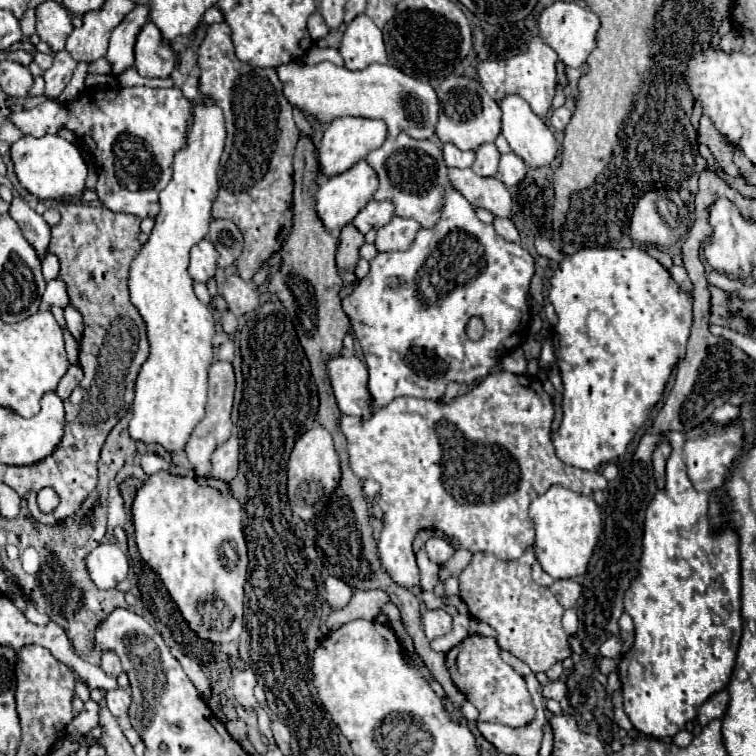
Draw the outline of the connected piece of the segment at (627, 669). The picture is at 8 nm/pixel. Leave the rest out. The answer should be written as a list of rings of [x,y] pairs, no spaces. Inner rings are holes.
[[[710,426],[710,430],[690,430],[686,436],[670,432],[668,440],[672,444],[672,454],[666,464],[666,485],[656,493],[647,507],[638,578],[634,578],[624,594],[624,610],[634,620],[636,640],[634,648],[626,656],[622,656],[622,662],[618,666],[624,710],[634,728],[640,734],[652,738],[672,738],[690,720],[696,718],[700,706],[712,694],[728,686],[742,636],[738,536],[734,530],[724,530],[712,536],[708,522],[710,496],[712,493],[722,496],[722,484],[742,448],[742,428]],[[712,612],[716,612],[724,620],[722,626],[714,624]]]

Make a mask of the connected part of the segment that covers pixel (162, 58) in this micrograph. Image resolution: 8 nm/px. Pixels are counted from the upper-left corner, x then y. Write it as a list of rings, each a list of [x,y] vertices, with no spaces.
[[[146,22],[138,34],[134,48],[140,76],[146,78],[170,78],[178,66],[178,56],[174,54],[170,42],[162,38],[162,32],[154,22]]]

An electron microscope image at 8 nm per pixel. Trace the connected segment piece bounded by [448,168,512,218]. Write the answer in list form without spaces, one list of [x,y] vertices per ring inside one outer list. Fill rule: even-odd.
[[[450,168],[448,170],[450,184],[462,192],[462,196],[474,206],[484,208],[500,218],[510,218],[512,198],[508,188],[496,178],[476,176],[470,168]]]

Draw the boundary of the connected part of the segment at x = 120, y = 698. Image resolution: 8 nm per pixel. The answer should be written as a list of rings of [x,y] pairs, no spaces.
[[[122,688],[118,690],[112,690],[112,692],[106,692],[106,704],[108,704],[108,710],[116,716],[116,719],[123,731],[132,727],[130,719],[128,717],[128,708],[130,708],[130,694]]]

